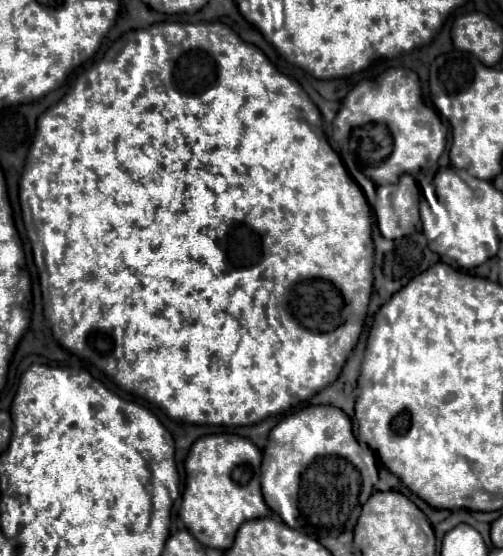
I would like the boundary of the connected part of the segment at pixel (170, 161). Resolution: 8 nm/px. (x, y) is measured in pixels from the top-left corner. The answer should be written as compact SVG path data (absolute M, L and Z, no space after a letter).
M162 22L150 25L146 29L128 31L124 33L114 45L106 51L106 55L100 61L78 76L71 91L58 101L54 107L44 111L38 117L36 137L32 143L32 149L26 157L26 167L20 181L19 190L20 207L26 228L27 237L31 243L34 264L38 269L40 286L43 298L43 313L49 332L56 337L56 341L63 349L68 349L76 355L82 355L90 359L98 369L102 369L112 381L116 381L118 387L124 387L126 391L134 391L136 395L144 397L146 401L152 401L160 405L170 417L196 423L196 425L226 425L226 427L242 427L242 425L254 425L258 421L264 421L270 415L284 413L292 409L294 405L300 405L308 401L312 395L316 395L320 389L328 387L336 381L340 375L340 369L344 361L348 359L350 351L354 349L356 341L363 331L363 320L367 314L368 304L372 295L372 265L374 265L374 245L372 245L372 211L370 205L358 187L354 183L338 153L330 147L324 131L322 131L322 115L318 107L310 101L310 97L304 93L304 89L284 73L280 73L266 55L254 47L244 43L230 27L218 22L181 23Z

